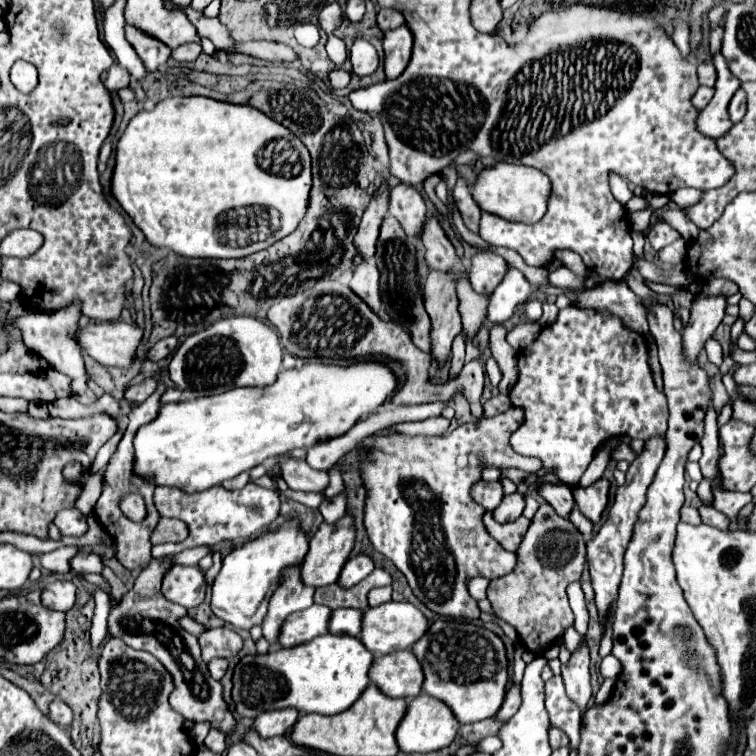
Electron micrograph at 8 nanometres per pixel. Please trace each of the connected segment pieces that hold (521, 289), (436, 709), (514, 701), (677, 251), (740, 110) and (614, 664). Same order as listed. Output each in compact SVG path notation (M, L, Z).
M510 266L508 274L500 282L500 286L492 292L490 302L488 302L488 318L494 324L502 324L514 314L514 308L524 302L530 294L536 294L536 288L532 288L522 272L518 272L514 266Z
M418 694L416 698L408 698L408 712L398 726L396 740L400 750L406 754L414 754L414 752L426 754L426 752L434 752L434 750L450 746L458 734L458 728L460 728L460 722L456 720L454 712L444 702L428 694Z
M512 684L508 688L508 696L506 696L500 712L496 714L496 718L498 720L508 720L518 712L518 708L520 708L520 684Z
M682 238L676 240L674 244L658 250L658 258L662 262L668 262L668 264L680 264L684 260L684 256L686 256L686 242Z
M736 90L736 94L734 94L732 100L730 100L730 106L728 106L730 120L732 120L732 122L740 122L742 116L744 116L744 108L746 108L746 104L744 104L744 94L742 94L740 90Z
M612 654L606 656L600 664L600 674L602 678L616 678L620 674L620 662Z

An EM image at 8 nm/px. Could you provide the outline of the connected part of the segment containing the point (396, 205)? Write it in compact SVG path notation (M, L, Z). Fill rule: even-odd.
M398 184L390 190L388 212L402 224L408 236L418 236L426 216L426 204L420 192L408 184Z

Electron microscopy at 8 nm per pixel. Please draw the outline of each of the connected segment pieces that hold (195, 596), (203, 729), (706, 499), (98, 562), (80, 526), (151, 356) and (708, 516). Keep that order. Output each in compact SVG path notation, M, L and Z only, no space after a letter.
M174 566L164 574L162 594L176 604L194 608L206 596L206 576L198 566Z
M204 722L194 724L190 736L196 745L201 745L203 743L206 736L208 736L208 730L210 730L210 724L208 724L208 722L206 722L206 724L204 724Z
M702 478L700 486L698 486L698 496L702 498L702 502L704 502L704 504L712 504L714 496L712 496L712 484L710 484L710 480L708 480L708 478Z
M78 552L72 560L70 560L72 568L76 574L84 574L84 572L94 572L94 574L100 574L104 564L102 564L102 558L94 552Z
M70 508L70 510L60 510L56 514L56 520L54 524L60 528L60 532L64 536L84 536L88 532L88 522L86 522L86 516L76 510L76 508Z
M168 336L168 338L162 338L162 340L158 340L150 350L148 350L148 354L146 354L146 358L148 360L152 360L152 362L158 362L158 360L164 360L164 358L168 358L174 350L176 350L176 344L178 344L178 340L176 340L176 336Z
M700 506L698 512L700 512L704 524L714 526L714 528L718 528L718 530L728 530L728 526L730 526L730 518L728 518L726 514L718 512L714 506Z

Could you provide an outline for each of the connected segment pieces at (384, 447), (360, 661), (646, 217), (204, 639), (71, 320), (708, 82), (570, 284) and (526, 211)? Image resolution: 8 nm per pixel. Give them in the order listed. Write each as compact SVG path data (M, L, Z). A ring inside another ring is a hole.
M510 408L494 418L458 426L446 438L432 436L406 436L406 434L372 434L366 436L358 448L366 454L362 458L362 482L366 488L366 504L364 504L364 528L368 532L368 540L372 548L384 554L392 564L406 576L412 592L418 596L422 604L426 604L432 612L464 620L476 622L480 610L470 598L466 590L466 578L484 576L484 578L500 578L510 574L516 568L516 552L504 550L484 528L482 514L484 508L478 506L470 498L470 486L480 480L480 466L514 466L514 468L534 468L540 470L542 460L520 456L510 446L512 432L524 420L524 412L518 408Z
M318 636L296 648L282 648L268 654L244 656L234 668L232 698L240 716L260 716L276 708L296 708L302 714L340 714L348 710L370 684L368 670L372 652L354 636Z
M662 196L662 204L656 204L652 198L648 198L648 208L646 210L638 210L638 212L632 212L630 214L630 224L634 230L640 230L640 232L646 232L650 228L650 220L652 220L652 212L662 208L666 202L666 198Z
M208 628L200 636L202 660L210 662L212 658L234 658L242 650L242 638L232 628Z
M74 304L72 308L66 308L62 312L28 312L24 316L18 316L12 326L20 330L22 334L22 342L40 358L46 358L50 362L52 368L56 368L58 372L66 374L72 382L72 396L82 402L84 406L90 406L98 400L98 396L88 388L86 384L86 370L84 370L84 360L82 360L82 352L80 348L76 348L76 344L72 344L72 332L76 332L76 324L80 318L80 310Z
M706 62L706 64L698 66L698 80L700 80L702 86L714 86L714 82L716 82L716 70L714 70L712 62Z
M562 266L548 274L549 282L561 288L582 288L584 277L573 273L568 268Z
M498 162L496 166L486 168L472 186L472 196L484 212L522 224L536 224L546 214L550 194L552 194L552 184L544 172L532 166L508 164L508 162Z

